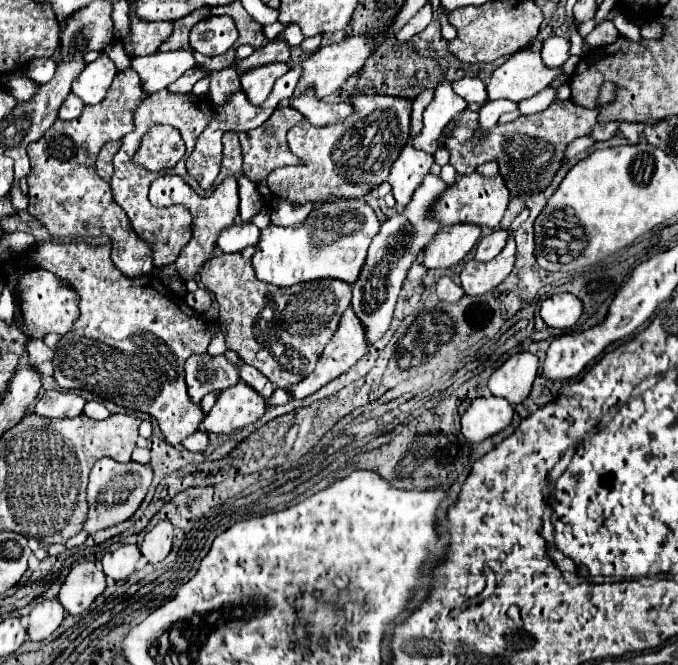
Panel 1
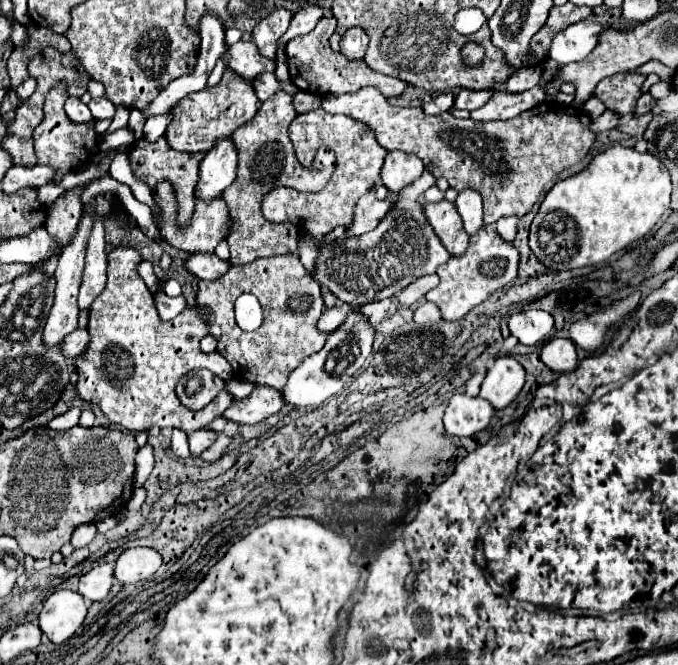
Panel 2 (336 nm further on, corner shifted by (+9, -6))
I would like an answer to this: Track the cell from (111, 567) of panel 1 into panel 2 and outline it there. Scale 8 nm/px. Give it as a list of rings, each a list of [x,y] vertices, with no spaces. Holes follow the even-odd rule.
[[[99,563],[79,579],[79,595],[89,601],[103,601],[115,581],[113,563]]]

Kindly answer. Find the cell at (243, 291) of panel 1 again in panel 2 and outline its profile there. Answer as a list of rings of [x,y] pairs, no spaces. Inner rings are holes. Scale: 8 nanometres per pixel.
[[[295,255],[263,257],[247,265],[233,265],[223,277],[215,281],[199,281],[195,307],[207,307],[211,311],[207,319],[209,335],[217,339],[217,353],[221,353],[231,363],[233,377],[269,385],[277,391],[283,389],[289,373],[295,371],[305,357],[317,353],[327,341],[327,337],[323,337],[323,333],[317,333],[315,329],[315,321],[323,311],[321,287],[303,269],[299,257]],[[243,293],[253,293],[263,307],[265,321],[253,333],[243,331],[233,317],[233,303]],[[291,297],[299,297],[301,301],[305,301],[307,311],[293,313],[287,307],[287,301]]]

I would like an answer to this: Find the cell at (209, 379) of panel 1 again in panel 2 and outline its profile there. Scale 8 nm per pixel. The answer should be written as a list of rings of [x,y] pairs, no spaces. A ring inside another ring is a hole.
[[[197,369],[197,371],[183,375],[179,379],[175,391],[177,391],[179,401],[185,407],[197,411],[197,409],[203,409],[205,405],[209,405],[221,389],[225,389],[223,379],[219,379],[209,369]]]

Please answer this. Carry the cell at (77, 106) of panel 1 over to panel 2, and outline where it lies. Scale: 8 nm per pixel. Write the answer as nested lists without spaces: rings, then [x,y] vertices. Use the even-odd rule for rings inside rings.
[[[69,97],[69,99],[67,99],[65,111],[67,111],[67,117],[69,117],[73,123],[89,123],[89,121],[93,119],[89,107],[87,107],[81,99],[75,99],[75,97]]]

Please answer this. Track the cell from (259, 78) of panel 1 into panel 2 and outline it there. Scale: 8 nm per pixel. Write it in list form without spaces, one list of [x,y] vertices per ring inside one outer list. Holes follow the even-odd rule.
[[[237,41],[227,51],[227,67],[235,73],[239,73],[243,79],[253,81],[263,71],[275,71],[275,61],[267,61],[253,41]]]

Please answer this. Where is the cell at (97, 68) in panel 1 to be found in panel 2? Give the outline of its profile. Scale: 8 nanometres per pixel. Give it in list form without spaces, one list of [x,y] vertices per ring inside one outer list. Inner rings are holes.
[[[93,99],[89,103],[89,109],[93,113],[93,119],[99,121],[99,119],[111,119],[115,115],[115,105],[109,101],[109,99]]]

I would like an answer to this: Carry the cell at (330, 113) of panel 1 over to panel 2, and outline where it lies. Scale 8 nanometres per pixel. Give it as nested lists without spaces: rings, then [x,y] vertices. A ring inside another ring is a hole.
[[[261,73],[261,75],[257,75],[251,85],[253,85],[255,95],[259,97],[259,101],[265,101],[267,97],[273,97],[279,89],[287,89],[289,95],[295,95],[299,91],[299,89],[295,89],[295,85],[291,81],[279,83],[273,73]]]

